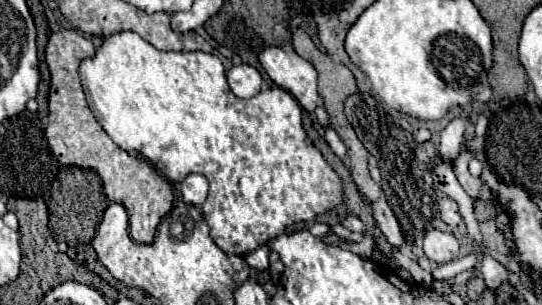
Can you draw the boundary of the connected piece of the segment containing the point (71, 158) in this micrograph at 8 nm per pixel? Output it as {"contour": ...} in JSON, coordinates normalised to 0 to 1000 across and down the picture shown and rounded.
{"contour":[[[109,98],[90,118],[83,190],[94,236],[94,289],[90,289],[90,367],[87,367],[83,446],[98,511],[113,544],[168,551],[186,577],[197,649],[234,682],[242,780],[249,793],[275,800],[282,793],[290,734],[319,675],[319,623],[312,590],[304,590],[304,577],[286,564],[286,551],[223,492],[168,374],[168,354],[157,334],[142,223],[146,203],[161,184],[172,184],[172,170],[175,151],[146,98]]]}

